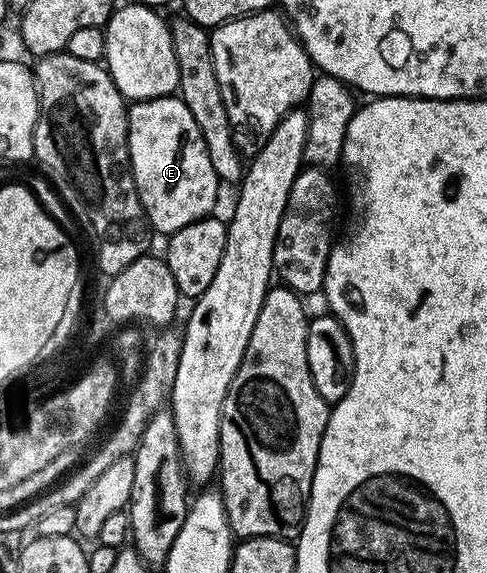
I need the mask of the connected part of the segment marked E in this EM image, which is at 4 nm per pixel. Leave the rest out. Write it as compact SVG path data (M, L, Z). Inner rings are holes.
M178 96L135 102L129 107L126 119L130 167L134 173L134 183L146 213L146 220L151 227L157 233L159 230L163 236L169 236L180 228L188 228L188 224L207 217L213 211L210 209L218 202L220 183L212 168L212 160L208 160L204 136L200 136L200 128L196 128L196 119L192 117L192 112L188 112L188 104L184 104Z

